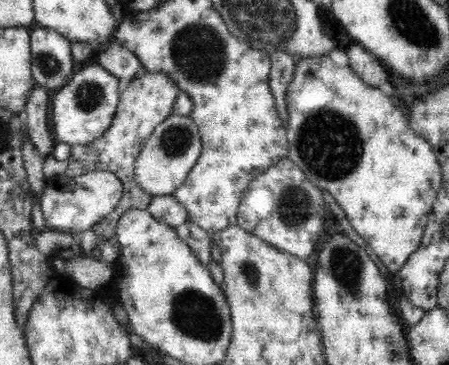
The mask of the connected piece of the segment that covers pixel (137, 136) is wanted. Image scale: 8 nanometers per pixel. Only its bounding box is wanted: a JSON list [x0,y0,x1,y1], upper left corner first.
[65,72,180,239]

